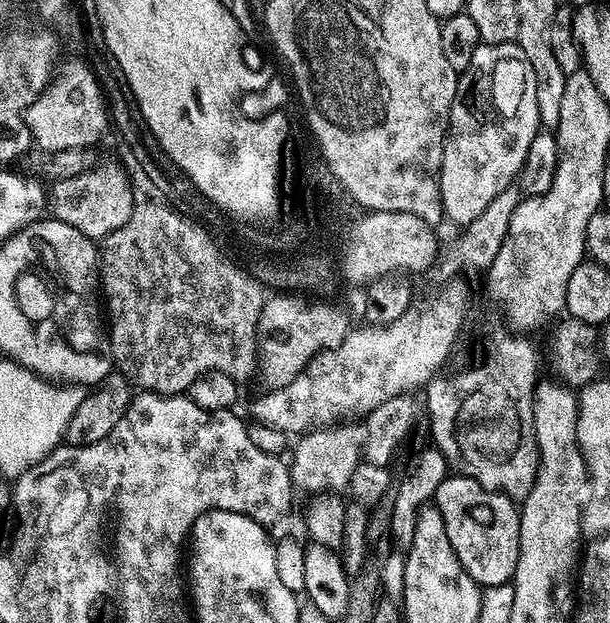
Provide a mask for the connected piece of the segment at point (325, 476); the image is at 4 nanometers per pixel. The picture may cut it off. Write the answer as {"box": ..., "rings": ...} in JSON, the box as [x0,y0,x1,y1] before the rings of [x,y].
{"box":[288,421,365,492],"rings":[[[341,421],[337,423],[336,425],[324,425],[321,427],[318,427],[312,431],[306,431],[304,434],[300,436],[296,440],[295,446],[292,448],[293,451],[293,463],[292,459],[291,462],[288,464],[288,469],[289,469],[289,476],[293,478],[293,486],[296,488],[298,492],[301,491],[337,491],[340,489],[345,489],[348,488],[349,482],[351,481],[351,477],[355,473],[355,469],[357,468],[357,464],[362,462],[363,459],[363,448],[365,445],[365,428],[364,426],[358,425],[356,427],[355,424],[353,424],[353,421]]]}

